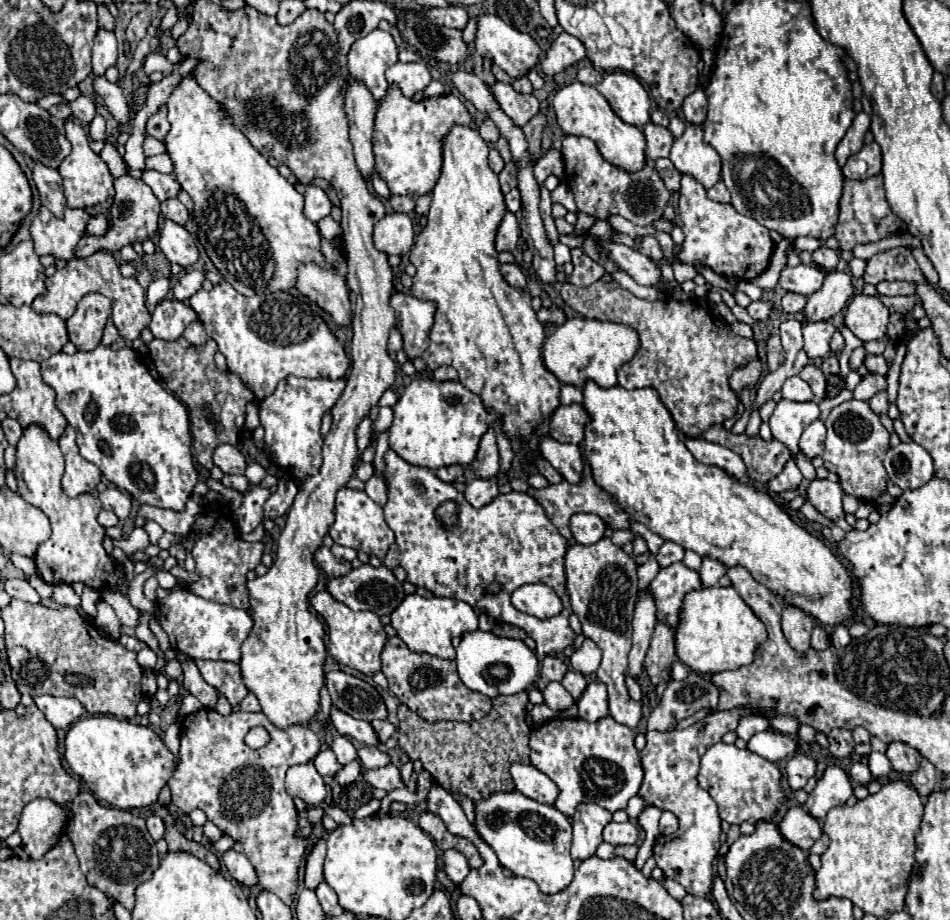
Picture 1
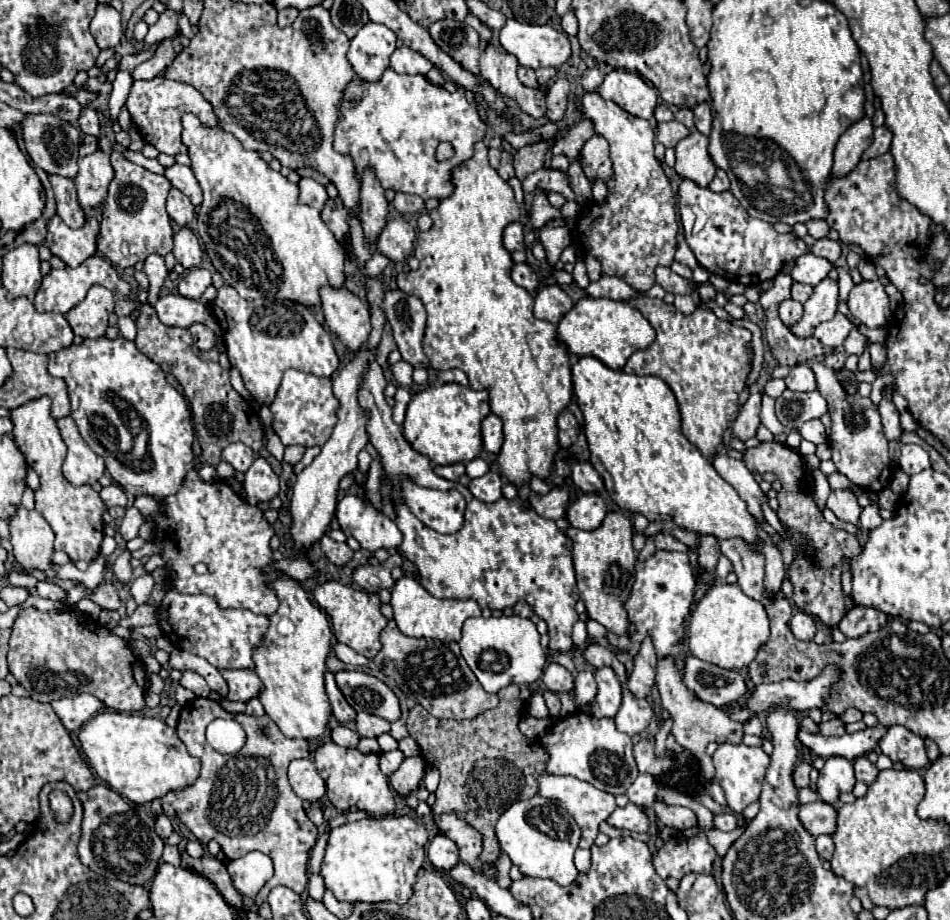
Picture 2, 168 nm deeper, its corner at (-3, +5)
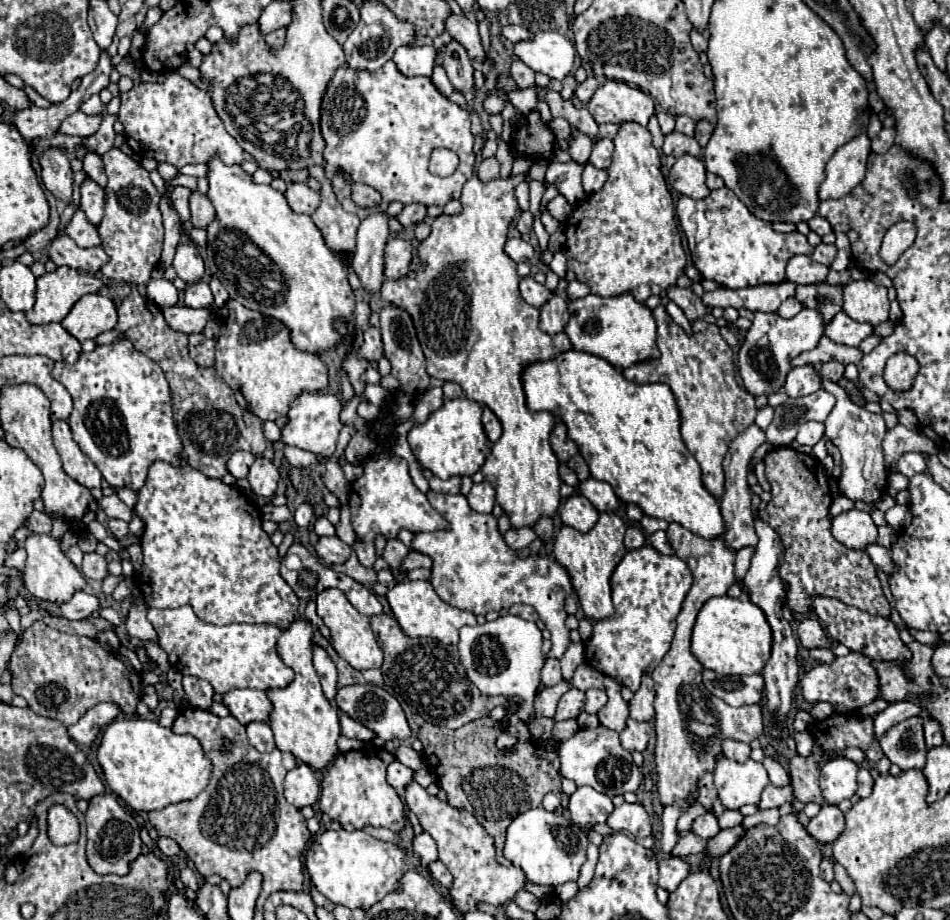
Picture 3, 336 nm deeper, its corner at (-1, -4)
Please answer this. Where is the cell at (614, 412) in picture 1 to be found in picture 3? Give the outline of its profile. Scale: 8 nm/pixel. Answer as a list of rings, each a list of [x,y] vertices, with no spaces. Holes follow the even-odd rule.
[[[569,349],[549,361],[535,361],[533,365],[525,365],[523,373],[521,373],[521,381],[523,381],[523,391],[525,391],[525,399],[527,399],[527,407],[531,411],[547,411],[555,417],[559,417],[565,427],[567,427],[567,433],[569,433],[569,439],[577,443],[579,447],[579,453],[583,455],[583,459],[587,461],[589,465],[589,471],[591,471],[591,477],[593,479],[599,479],[599,481],[607,481],[617,497],[623,501],[623,503],[637,503],[641,507],[641,511],[645,515],[651,515],[651,517],[657,517],[657,519],[665,519],[667,523],[675,521],[675,523],[681,523],[685,529],[689,529],[691,533],[699,535],[699,537],[705,537],[705,539],[713,539],[717,535],[723,535],[725,533],[725,521],[723,521],[723,515],[721,515],[721,509],[719,509],[719,501],[703,487],[703,481],[701,481],[701,469],[699,469],[699,463],[695,461],[695,457],[687,451],[683,439],[681,439],[681,433],[679,433],[679,409],[677,409],[677,401],[675,401],[675,395],[673,391],[669,389],[669,385],[665,383],[653,383],[653,385],[637,385],[637,383],[631,383],[623,377],[621,369],[613,367],[609,361],[597,357],[597,355],[591,355],[591,353],[583,353],[583,351],[575,351],[575,349]]]

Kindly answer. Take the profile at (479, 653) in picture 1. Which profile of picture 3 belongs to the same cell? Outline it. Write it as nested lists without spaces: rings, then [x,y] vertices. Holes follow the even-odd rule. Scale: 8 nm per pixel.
[[[501,615],[495,621],[487,621],[483,625],[475,627],[463,627],[461,639],[459,639],[459,657],[465,665],[469,681],[483,693],[483,695],[503,695],[503,697],[521,697],[523,703],[519,706],[517,716],[522,721],[528,721],[535,717],[534,699],[539,689],[539,671],[545,663],[545,657],[541,653],[541,631],[533,621],[525,621],[521,617],[513,615]]]

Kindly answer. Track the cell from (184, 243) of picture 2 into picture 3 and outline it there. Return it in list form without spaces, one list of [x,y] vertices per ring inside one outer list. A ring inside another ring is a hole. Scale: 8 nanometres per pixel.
[[[193,243],[177,247],[173,267],[185,283],[197,283],[197,281],[201,281],[201,277],[205,273],[203,259],[201,259],[201,255]]]

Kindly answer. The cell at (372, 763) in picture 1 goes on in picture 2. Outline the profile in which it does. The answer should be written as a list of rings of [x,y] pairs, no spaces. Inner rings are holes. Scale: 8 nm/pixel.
[[[391,750],[391,752],[383,752],[381,756],[379,756],[379,768],[381,768],[381,772],[385,774],[385,776],[389,776],[389,774],[393,774],[397,768],[399,768],[399,764],[403,762],[403,754],[401,754],[401,750]]]

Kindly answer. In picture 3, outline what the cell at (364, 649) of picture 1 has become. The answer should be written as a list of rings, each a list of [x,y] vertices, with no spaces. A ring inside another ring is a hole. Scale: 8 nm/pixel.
[[[325,589],[323,593],[317,595],[317,615],[325,621],[325,625],[331,631],[331,643],[337,651],[337,655],[341,659],[345,659],[351,667],[355,669],[371,669],[371,667],[379,667],[383,663],[383,651],[377,645],[377,639],[371,631],[369,625],[369,617],[361,615],[345,597],[345,593],[341,593],[339,589]]]

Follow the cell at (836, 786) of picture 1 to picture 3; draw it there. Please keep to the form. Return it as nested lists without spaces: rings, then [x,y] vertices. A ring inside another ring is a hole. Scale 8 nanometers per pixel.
[[[835,757],[821,769],[821,791],[827,803],[839,805],[857,791],[857,763],[847,757]]]

